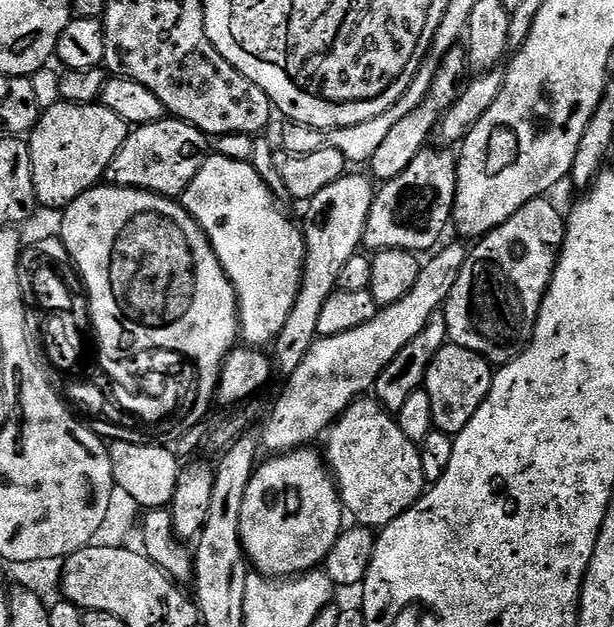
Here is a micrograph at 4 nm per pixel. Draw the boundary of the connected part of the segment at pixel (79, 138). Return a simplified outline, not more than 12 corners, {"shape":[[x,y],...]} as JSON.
{"shape":[[58,102],[27,136],[38,205],[96,188],[130,125]]}

